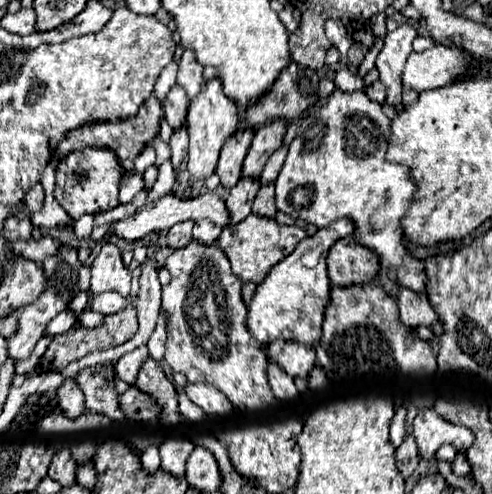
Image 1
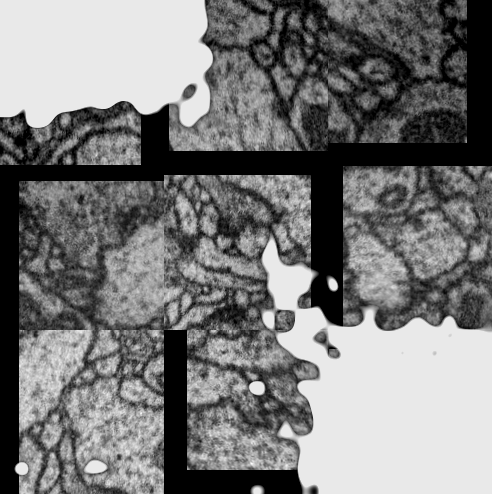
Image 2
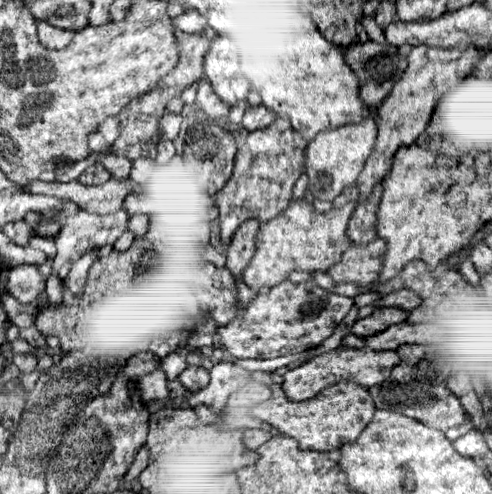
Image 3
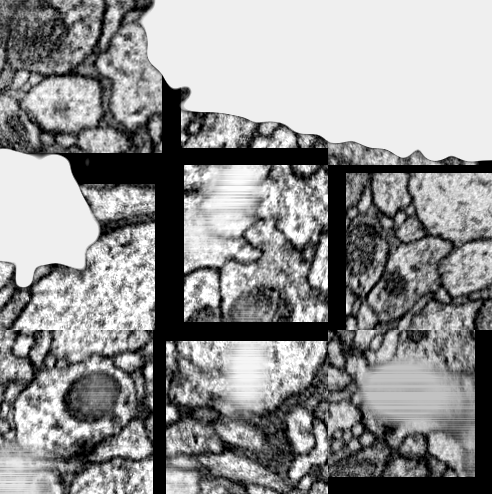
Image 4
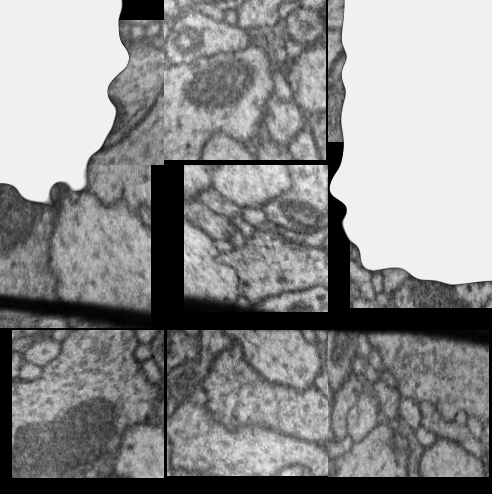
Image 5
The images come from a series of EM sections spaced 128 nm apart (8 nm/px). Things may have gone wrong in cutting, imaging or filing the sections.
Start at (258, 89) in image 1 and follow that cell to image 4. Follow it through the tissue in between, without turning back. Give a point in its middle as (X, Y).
(461, 198)

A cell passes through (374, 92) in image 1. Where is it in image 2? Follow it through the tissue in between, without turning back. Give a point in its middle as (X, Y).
(295, 62)

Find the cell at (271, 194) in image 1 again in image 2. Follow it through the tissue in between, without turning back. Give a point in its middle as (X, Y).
(426, 200)

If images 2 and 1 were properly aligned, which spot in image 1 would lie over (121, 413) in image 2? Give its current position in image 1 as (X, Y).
(99, 48)

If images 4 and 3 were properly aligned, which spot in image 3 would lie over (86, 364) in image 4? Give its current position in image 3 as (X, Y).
(284, 287)

